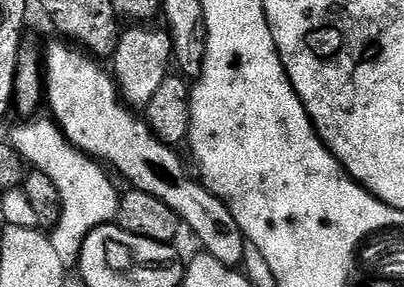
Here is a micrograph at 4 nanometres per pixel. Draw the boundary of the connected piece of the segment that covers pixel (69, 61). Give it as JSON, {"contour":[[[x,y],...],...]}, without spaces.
{"contour":[[[57,41],[47,48],[46,54],[44,50],[44,98],[48,106],[50,102],[49,113],[53,121],[58,123],[62,135],[83,154],[89,154],[91,158],[109,167],[111,171],[119,170],[130,181],[131,187],[148,192],[156,196],[156,200],[168,204],[168,208],[172,208],[172,212],[178,214],[185,229],[187,226],[202,241],[201,249],[205,253],[211,254],[226,266],[241,267],[244,248],[248,245],[246,234],[240,228],[240,224],[236,224],[225,201],[219,195],[213,194],[211,190],[207,190],[197,177],[190,178],[181,156],[178,155],[179,151],[173,146],[165,146],[153,134],[146,121],[139,115],[138,118],[134,115],[137,113],[124,101],[111,71],[107,67],[106,70],[102,67],[105,65],[95,62],[85,51],[76,49],[69,41]]]}

